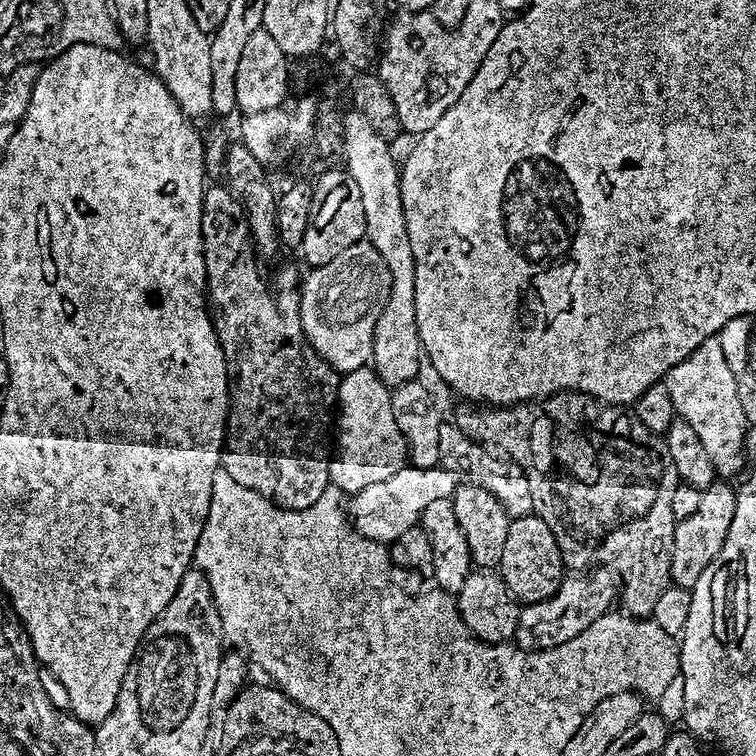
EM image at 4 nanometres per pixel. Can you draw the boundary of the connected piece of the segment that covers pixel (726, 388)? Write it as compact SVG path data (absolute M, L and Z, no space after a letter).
M715 335L706 338L698 350L671 368L662 383L668 387L677 417L690 428L698 443L702 443L704 440L744 440L746 425L738 403L737 379L726 366L719 338Z

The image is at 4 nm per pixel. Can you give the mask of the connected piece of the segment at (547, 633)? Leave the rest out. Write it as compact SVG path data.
M576 574L573 580L561 579L560 589L553 596L542 602L525 604L519 609L516 617L516 632L514 644L517 649L526 652L541 652L550 650L554 646L561 646L562 642L569 642L570 638L577 638L591 624L597 623L605 615L608 603L613 603L614 588L604 580L587 580L587 575Z

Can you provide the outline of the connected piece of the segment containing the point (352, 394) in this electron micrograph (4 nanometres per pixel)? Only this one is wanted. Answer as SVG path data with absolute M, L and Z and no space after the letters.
M361 370L359 372L349 372L347 374L341 375L339 377L340 385L336 388L336 400L340 403L340 413L336 416L336 452L340 456L333 455L328 462L328 478L333 489L341 488L342 491L348 492L347 494L355 494L366 490L366 486L374 486L378 482L386 482L391 479L394 475L394 468L392 469L392 436L394 440L394 425L392 422L392 410L387 399L384 400L382 397L376 393L376 388L378 389L377 383L369 376L367 371Z

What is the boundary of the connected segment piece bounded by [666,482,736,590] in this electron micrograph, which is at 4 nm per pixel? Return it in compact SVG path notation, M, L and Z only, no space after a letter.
M713 483L706 491L701 492L697 508L688 518L679 521L673 530L670 551L666 556L666 567L671 583L677 589L691 590L694 582L698 582L702 570L706 570L706 566L714 562L718 550L722 548L726 530L730 528L730 518L734 518L736 492L733 489L723 488L720 484L723 483Z

